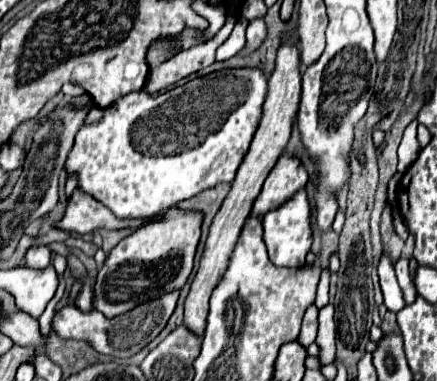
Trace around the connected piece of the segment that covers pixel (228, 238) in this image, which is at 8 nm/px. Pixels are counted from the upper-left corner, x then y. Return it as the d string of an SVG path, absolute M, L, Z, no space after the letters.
M286 37L282 47L278 49L278 57L276 57L276 69L272 73L272 77L268 79L268 95L264 101L264 113L262 113L262 121L260 127L252 139L250 151L244 157L236 179L232 183L232 189L228 193L228 197L224 199L220 211L216 213L210 231L208 231L208 239L204 245L204 253L200 259L200 267L198 273L192 281L190 293L186 297L186 307L184 307L184 323L186 327L194 329L194 333L202 335L204 327L206 327L206 317L208 317L208 299L214 291L214 287L218 285L230 253L238 241L238 235L242 231L242 223L248 219L252 205L262 189L264 179L268 177L268 173L272 171L272 167L276 165L278 157L282 155L288 139L290 139L290 131L292 131L292 121L298 113L298 105L300 105L300 51L298 51L298 41L296 37Z

